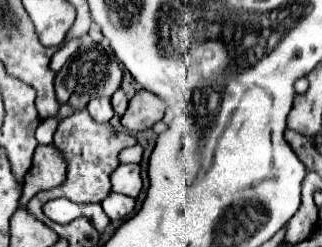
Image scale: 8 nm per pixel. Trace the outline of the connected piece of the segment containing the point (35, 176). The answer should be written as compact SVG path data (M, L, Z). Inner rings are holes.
M53 144L37 146L33 154L33 166L23 180L23 196L19 204L27 206L27 202L37 192L59 186L65 180L65 170L67 170L67 164Z

